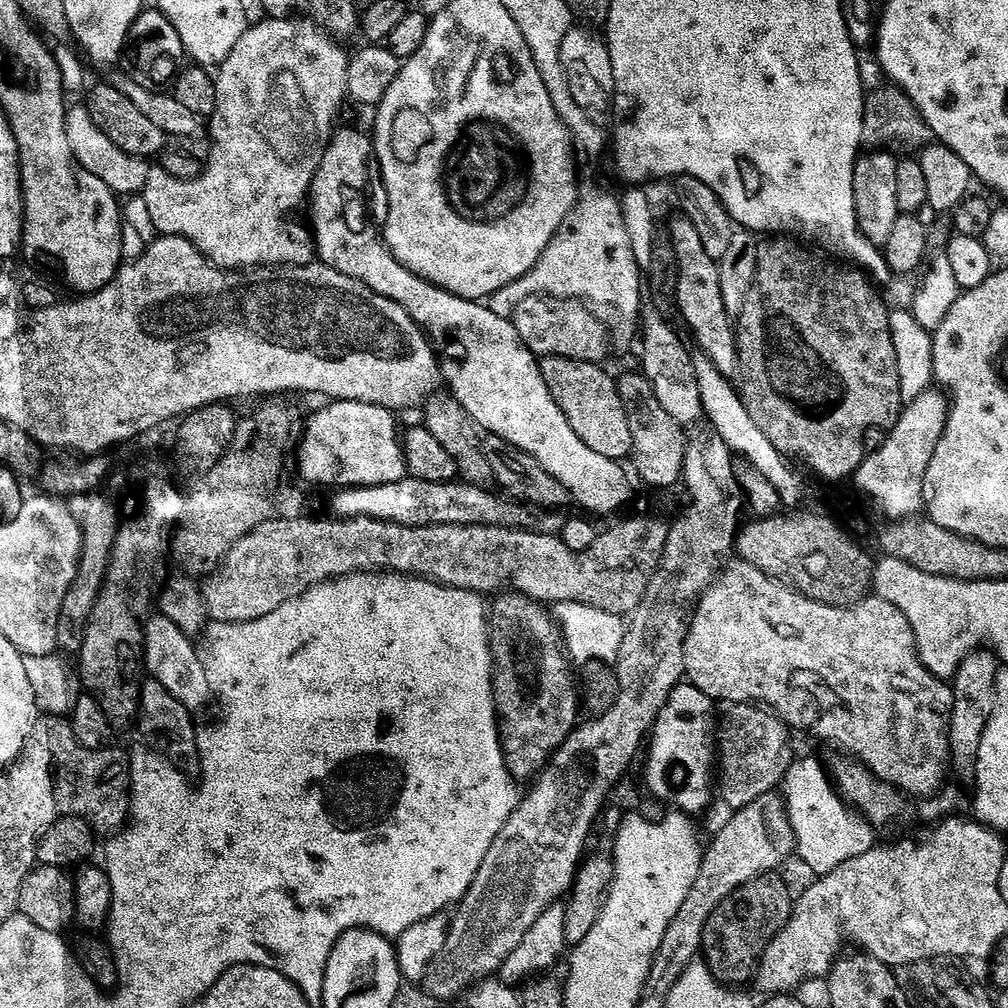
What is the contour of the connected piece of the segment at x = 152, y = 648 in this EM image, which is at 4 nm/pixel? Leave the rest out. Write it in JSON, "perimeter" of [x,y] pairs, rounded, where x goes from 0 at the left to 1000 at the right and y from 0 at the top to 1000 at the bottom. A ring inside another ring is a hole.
{"perimeter":[[[164,613],[156,614],[152,619],[148,618],[146,620],[143,633],[143,657],[146,670],[163,681],[188,707],[194,708],[197,702],[205,700],[206,694],[208,698],[212,690],[210,682],[206,676],[206,664],[203,656],[200,654],[199,648],[198,651],[194,648],[194,643],[190,640],[192,639],[191,634],[179,625],[173,617]]]}

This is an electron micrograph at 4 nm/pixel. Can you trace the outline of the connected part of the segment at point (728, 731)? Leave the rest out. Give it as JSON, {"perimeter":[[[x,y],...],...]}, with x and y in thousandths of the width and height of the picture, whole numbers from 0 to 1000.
{"perimeter":[[[732,698],[721,703],[722,711],[717,711],[716,717],[712,722],[712,790],[719,794],[723,798],[726,804],[738,802],[742,797],[748,796],[752,792],[756,792],[758,789],[765,787],[767,783],[771,781],[778,773],[778,767],[780,763],[780,753],[778,749],[782,746],[782,729],[784,729],[783,723],[779,721],[777,717],[767,707],[759,704],[754,700],[747,700],[746,698]]]}

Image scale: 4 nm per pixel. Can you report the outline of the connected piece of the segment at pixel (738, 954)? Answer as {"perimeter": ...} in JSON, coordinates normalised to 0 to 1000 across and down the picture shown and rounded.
{"perimeter":[[[774,867],[748,870],[712,899],[700,915],[695,933],[696,952],[715,978],[738,978],[751,971],[754,955],[768,931],[784,915],[788,885]]]}

